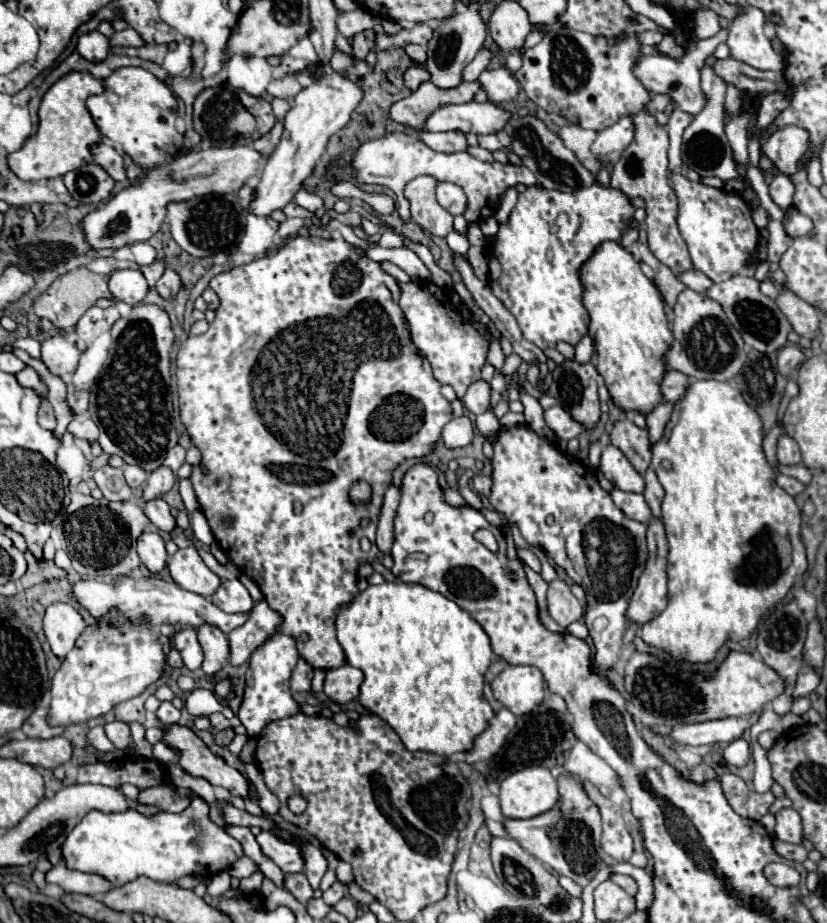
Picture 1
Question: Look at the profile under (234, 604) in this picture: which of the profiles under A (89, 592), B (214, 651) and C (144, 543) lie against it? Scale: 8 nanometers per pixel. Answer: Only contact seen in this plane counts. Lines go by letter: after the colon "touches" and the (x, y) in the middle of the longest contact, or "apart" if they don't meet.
A: touches (225, 611)
B: apart
C: apart

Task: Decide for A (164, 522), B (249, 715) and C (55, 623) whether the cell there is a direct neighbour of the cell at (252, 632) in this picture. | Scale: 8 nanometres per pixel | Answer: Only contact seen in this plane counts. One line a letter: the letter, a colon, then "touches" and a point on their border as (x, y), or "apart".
A: apart
B: touches (260, 645)
C: apart

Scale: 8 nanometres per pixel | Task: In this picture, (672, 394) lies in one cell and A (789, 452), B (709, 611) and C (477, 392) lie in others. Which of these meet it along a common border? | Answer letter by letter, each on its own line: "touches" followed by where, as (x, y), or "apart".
A: apart
B: touches (685, 393)
C: apart

